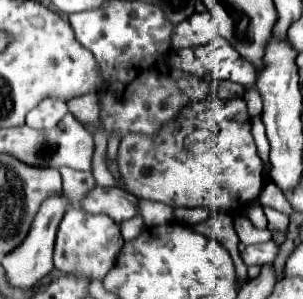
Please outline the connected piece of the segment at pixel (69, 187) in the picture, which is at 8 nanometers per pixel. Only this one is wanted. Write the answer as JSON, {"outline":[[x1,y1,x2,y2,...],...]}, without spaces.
{"outline":[[59,169,63,177,63,191,69,197,71,207,81,207,81,199,95,187,95,177,91,171,75,171,75,169]]}

